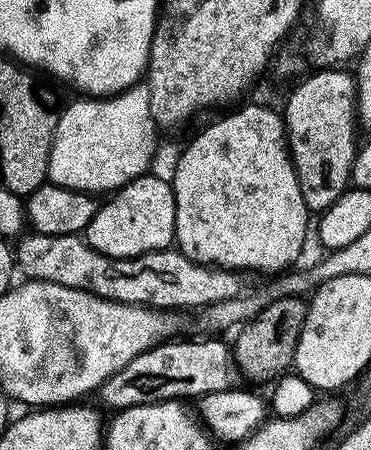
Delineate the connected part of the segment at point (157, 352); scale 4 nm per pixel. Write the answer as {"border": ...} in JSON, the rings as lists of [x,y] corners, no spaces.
{"border":[[[169,338],[164,343],[147,349],[103,381],[95,391],[96,398],[101,399],[100,407],[120,410],[131,406],[158,404],[164,400],[189,402],[212,392],[238,387],[239,369],[233,360],[233,349],[226,341],[224,344],[221,340],[177,339]]]}

